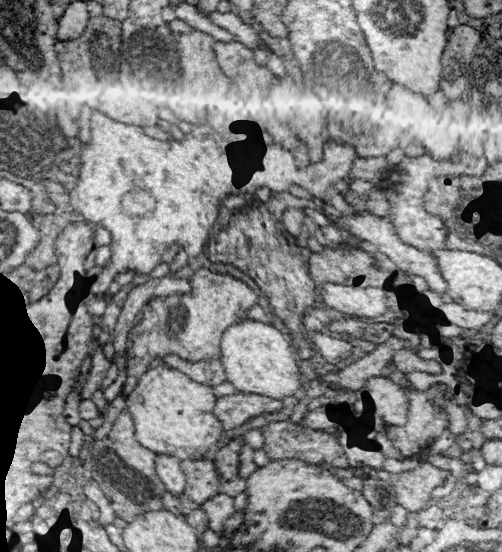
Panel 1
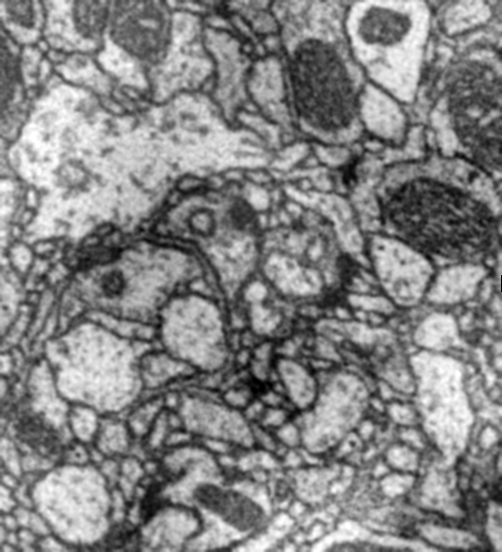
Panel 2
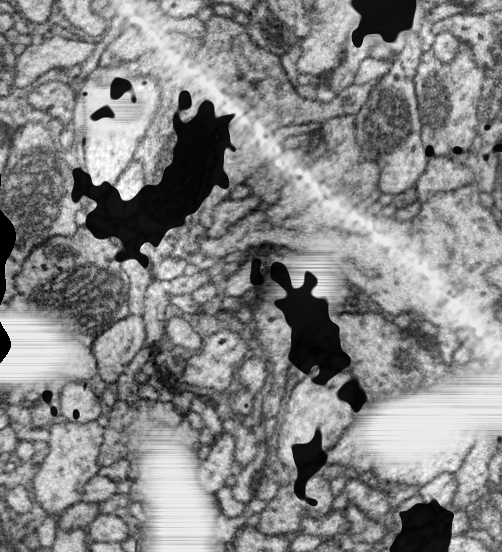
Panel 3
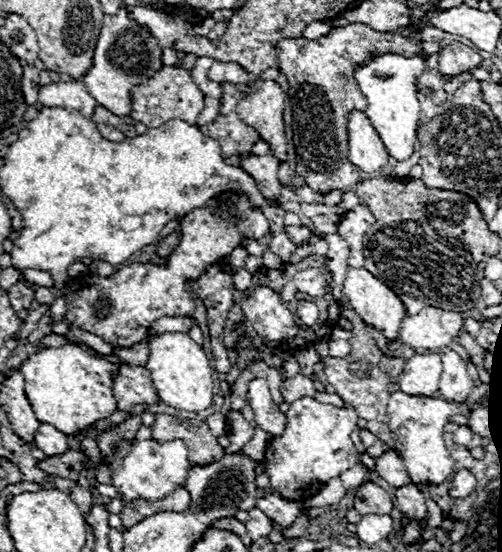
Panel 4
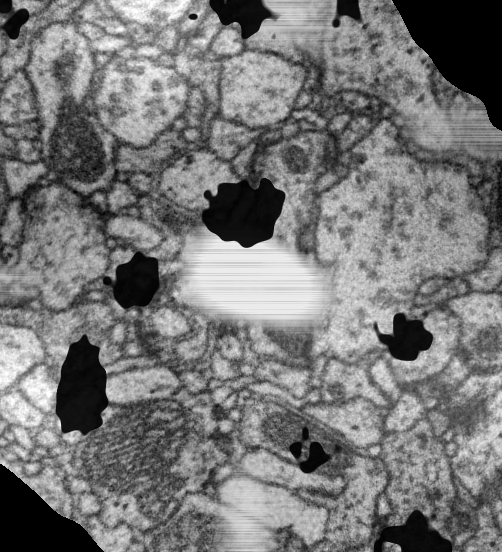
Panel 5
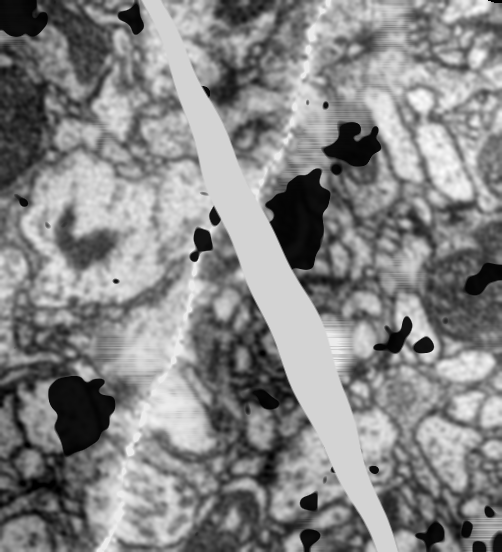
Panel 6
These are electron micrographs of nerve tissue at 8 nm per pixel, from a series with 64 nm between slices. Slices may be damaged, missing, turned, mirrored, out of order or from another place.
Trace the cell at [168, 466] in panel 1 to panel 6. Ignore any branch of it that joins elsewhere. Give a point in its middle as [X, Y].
[31, 463]

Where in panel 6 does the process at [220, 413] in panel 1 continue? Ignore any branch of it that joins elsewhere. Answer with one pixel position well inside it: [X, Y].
[118, 422]

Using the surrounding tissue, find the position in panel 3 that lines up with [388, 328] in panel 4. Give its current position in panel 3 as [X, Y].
[111, 363]

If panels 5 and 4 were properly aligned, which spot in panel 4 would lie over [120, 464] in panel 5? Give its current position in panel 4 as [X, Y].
[444, 261]

